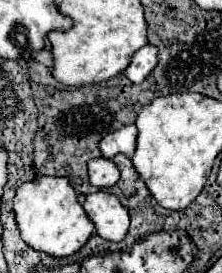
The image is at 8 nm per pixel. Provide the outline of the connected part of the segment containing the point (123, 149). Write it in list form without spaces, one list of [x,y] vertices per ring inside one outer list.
[[[126,125],[126,127],[106,135],[100,141],[100,151],[106,159],[112,159],[118,153],[132,157],[136,151],[136,139],[138,139],[138,129],[134,125]]]

